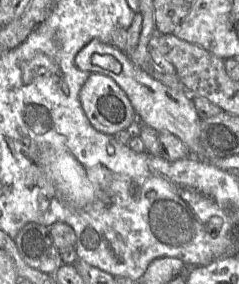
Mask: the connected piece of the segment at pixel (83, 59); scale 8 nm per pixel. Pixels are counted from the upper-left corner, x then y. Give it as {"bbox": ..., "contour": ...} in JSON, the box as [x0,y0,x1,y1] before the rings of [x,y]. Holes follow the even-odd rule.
{"bbox":[75,39,201,156],"contour":[[[93,39],[76,55],[75,65],[82,71],[109,76],[123,89],[128,96],[138,120],[157,132],[169,132],[177,136],[188,147],[193,156],[199,156],[199,136],[201,118],[198,116],[193,97],[183,90],[172,89],[151,77],[138,67],[129,56],[112,44]],[[111,55],[121,65],[121,72],[114,73],[92,63],[92,56]]]}

